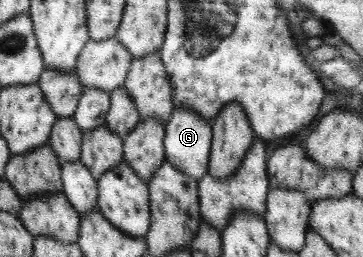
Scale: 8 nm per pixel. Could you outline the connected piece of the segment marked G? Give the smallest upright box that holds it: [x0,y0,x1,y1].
[166,109,214,182]

